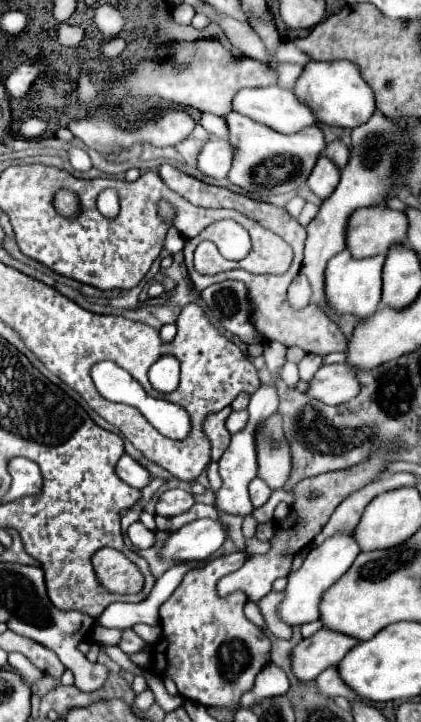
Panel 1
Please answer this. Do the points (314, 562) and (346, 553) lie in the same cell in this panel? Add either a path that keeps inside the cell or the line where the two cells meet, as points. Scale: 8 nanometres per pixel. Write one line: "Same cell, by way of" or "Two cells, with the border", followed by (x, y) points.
Same cell, by way of (330, 563)

